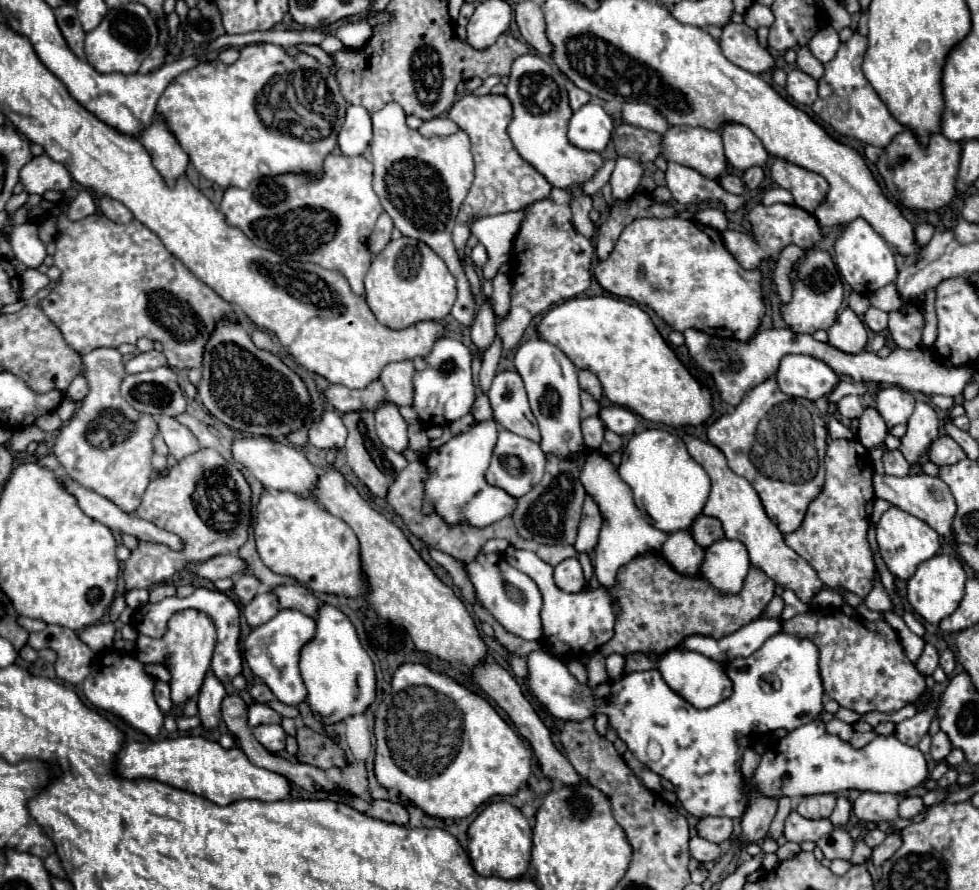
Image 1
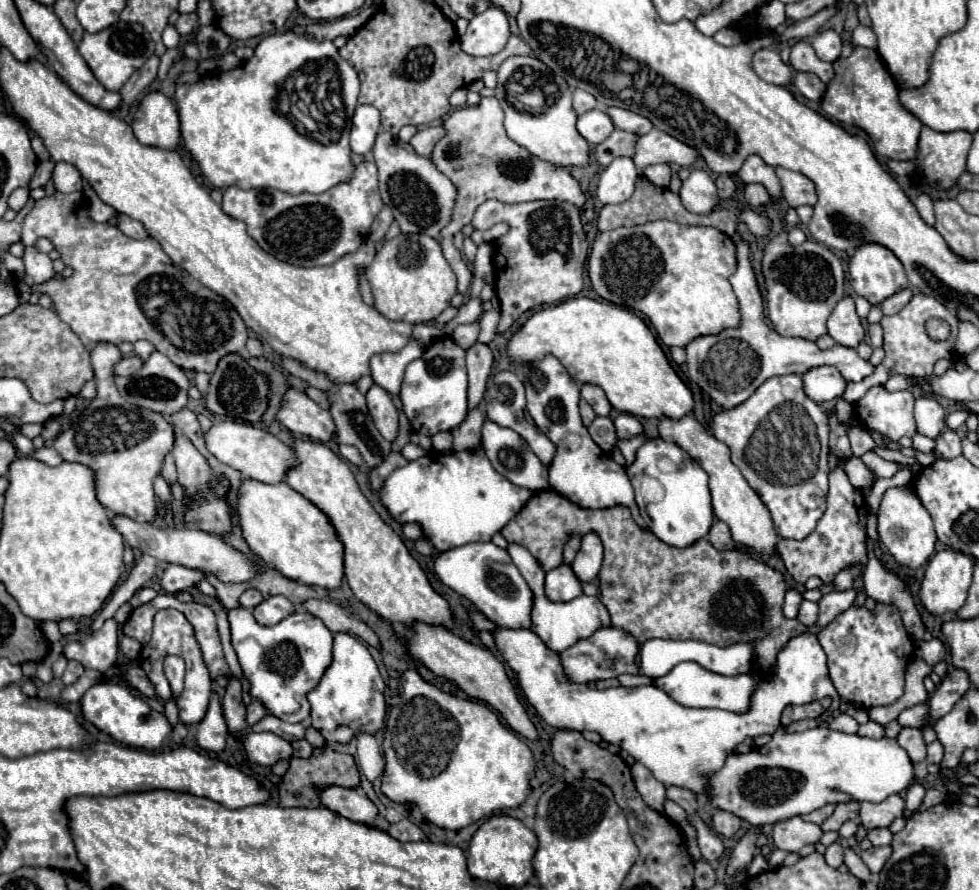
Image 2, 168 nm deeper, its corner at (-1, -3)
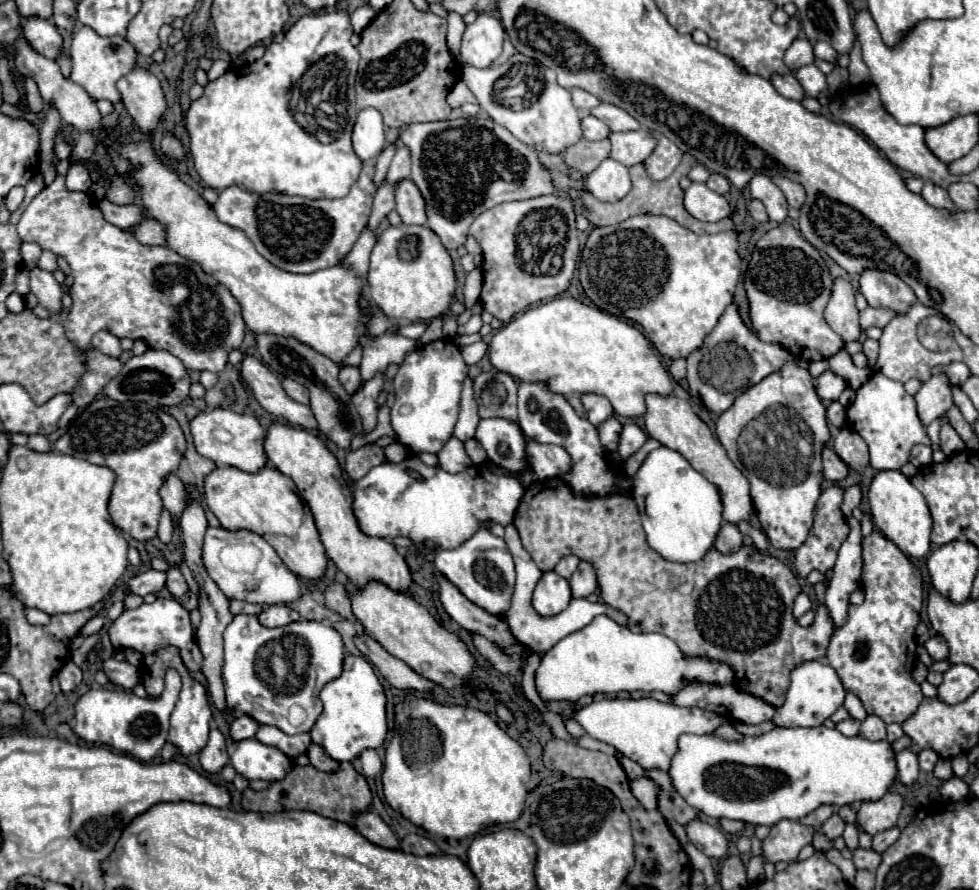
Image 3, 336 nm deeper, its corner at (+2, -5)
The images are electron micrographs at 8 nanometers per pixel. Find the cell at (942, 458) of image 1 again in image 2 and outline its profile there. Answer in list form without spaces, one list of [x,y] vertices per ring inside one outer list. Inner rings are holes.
[[[945,428],[939,436],[937,436],[937,446],[935,452],[941,458],[957,458],[961,456],[961,436],[955,430]]]

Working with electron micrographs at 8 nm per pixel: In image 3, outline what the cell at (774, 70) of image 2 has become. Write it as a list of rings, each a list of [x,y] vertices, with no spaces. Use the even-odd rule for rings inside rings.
[[[772,74],[770,82],[786,98],[792,98],[792,100],[804,98],[804,90],[802,90],[802,86],[798,84],[798,80],[792,74]]]

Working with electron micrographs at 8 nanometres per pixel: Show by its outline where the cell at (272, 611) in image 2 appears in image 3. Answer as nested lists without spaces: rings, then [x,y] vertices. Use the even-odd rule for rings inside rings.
[[[272,604],[272,606],[266,606],[260,614],[258,614],[258,620],[262,626],[268,626],[268,628],[278,628],[278,626],[286,626],[290,622],[296,622],[300,620],[300,614],[290,610],[286,604]]]

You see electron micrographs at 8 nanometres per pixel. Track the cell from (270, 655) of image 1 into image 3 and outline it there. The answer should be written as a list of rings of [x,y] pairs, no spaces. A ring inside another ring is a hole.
[[[238,614],[224,630],[224,686],[226,686],[226,704],[228,708],[234,708],[236,712],[252,716],[258,724],[270,724],[280,728],[286,734],[300,734],[310,732],[314,726],[318,714],[320,714],[320,702],[318,692],[326,682],[340,676],[344,660],[344,644],[340,634],[330,628],[322,626],[314,620],[298,620],[280,628],[266,628],[260,626],[256,616]],[[292,706],[300,706],[306,712],[306,720],[298,726],[288,720],[288,712]]]

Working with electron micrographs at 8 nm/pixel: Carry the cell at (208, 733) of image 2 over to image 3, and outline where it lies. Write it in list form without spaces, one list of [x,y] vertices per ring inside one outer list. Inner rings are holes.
[[[210,730],[206,746],[200,750],[200,764],[206,772],[220,772],[224,764],[228,764],[226,740],[220,730]]]

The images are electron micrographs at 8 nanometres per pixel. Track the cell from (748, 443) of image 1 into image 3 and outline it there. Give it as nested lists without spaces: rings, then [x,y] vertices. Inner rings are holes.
[[[786,364],[776,374],[770,374],[760,384],[748,388],[744,394],[736,398],[736,402],[726,412],[720,414],[716,422],[716,436],[728,452],[728,458],[734,462],[734,466],[748,478],[756,516],[772,546],[782,550],[796,550],[798,546],[802,546],[812,528],[816,502],[820,498],[820,484],[824,480],[820,454],[824,444],[830,440],[826,408],[822,406],[814,390],[814,380],[810,372],[798,368],[796,364]]]

